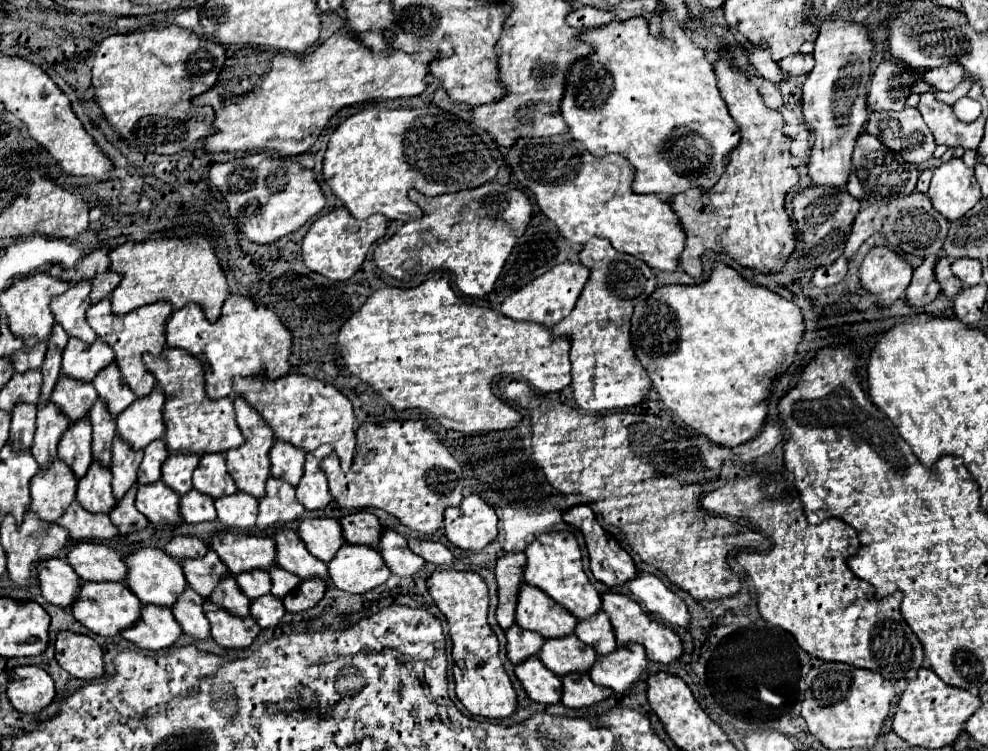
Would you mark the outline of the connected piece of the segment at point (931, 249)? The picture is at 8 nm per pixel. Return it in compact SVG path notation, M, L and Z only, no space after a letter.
M914 191L912 195L906 195L906 197L896 197L894 201L886 203L884 207L880 205L870 205L862 211L862 215L858 213L854 223L852 223L852 231L848 235L848 241L846 241L846 247L844 247L844 253L840 259L836 259L832 265L826 265L826 267L818 267L812 275L812 285L816 287L830 287L830 285L836 285L838 281L842 281L842 277L846 275L848 271L848 261L850 257L858 251L858 247L874 233L884 233L888 243L894 247L894 249L902 249L906 253L912 253L916 257L928 257L928 255L936 255L940 253L942 249L942 243L946 239L946 231L948 231L948 225L950 221L944 219L930 203L930 199L924 195L924 193L918 193Z

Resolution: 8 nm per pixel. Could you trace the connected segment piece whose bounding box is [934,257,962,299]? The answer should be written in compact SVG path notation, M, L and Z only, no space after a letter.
M940 257L940 259L938 259L934 273L936 273L936 279L938 279L938 283L940 283L940 287L942 287L942 291L944 291L946 297L954 299L954 297L962 291L962 283L960 283L960 279L956 279L956 275L952 273L952 269L950 269L950 259L948 259L948 257Z

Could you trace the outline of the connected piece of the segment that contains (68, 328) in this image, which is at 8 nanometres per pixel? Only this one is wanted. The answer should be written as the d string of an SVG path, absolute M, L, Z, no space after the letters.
M88 281L76 283L66 293L62 293L60 297L54 297L50 303L50 309L52 309L56 323L70 337L78 337L90 345L96 341L96 333L86 323L86 311L90 307L88 293L90 293Z

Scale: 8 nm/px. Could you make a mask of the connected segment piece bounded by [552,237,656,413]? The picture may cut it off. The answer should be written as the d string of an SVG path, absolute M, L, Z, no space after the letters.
M592 237L584 245L584 249L580 251L580 263L592 271L590 279L586 281L586 285L580 293L580 299L578 299L576 307L572 309L572 313L552 327L554 335L566 337L570 341L570 359L572 359L572 383L570 383L570 387L572 387L574 401L580 409L584 409L588 413L600 413L604 409L624 409L624 407L638 405L644 399L646 391L650 389L650 379L632 351L628 319L632 315L632 307L640 299L646 299L656 289L654 271L644 261L616 251L608 243L608 239L600 239L600 237Z

